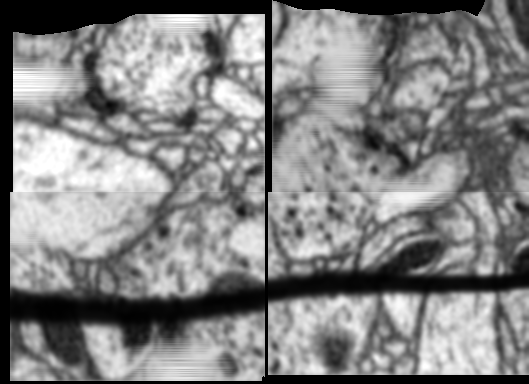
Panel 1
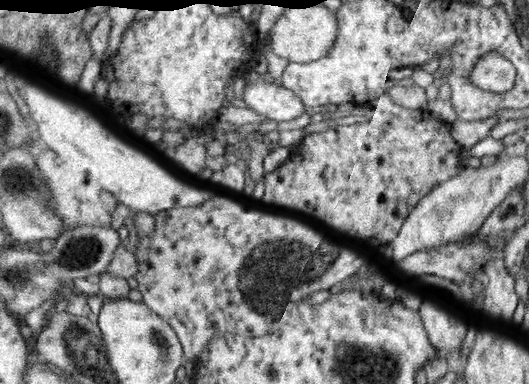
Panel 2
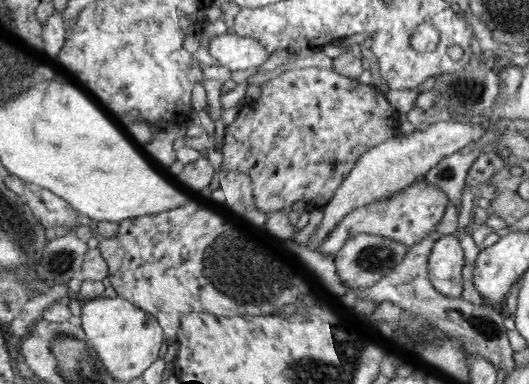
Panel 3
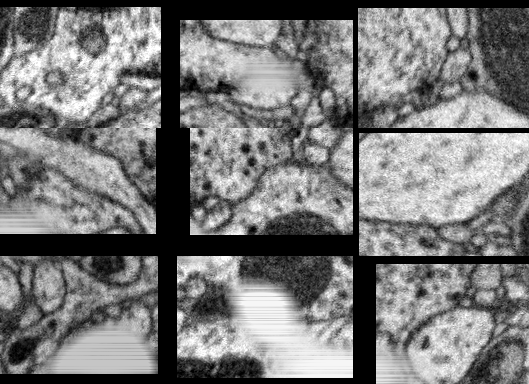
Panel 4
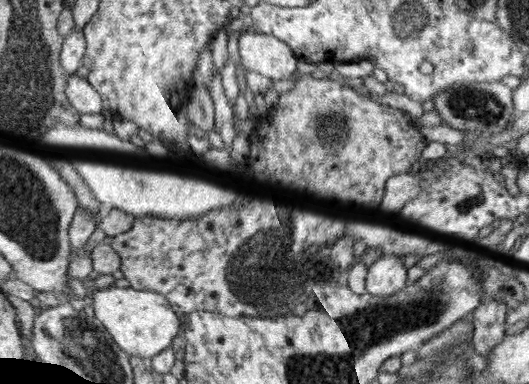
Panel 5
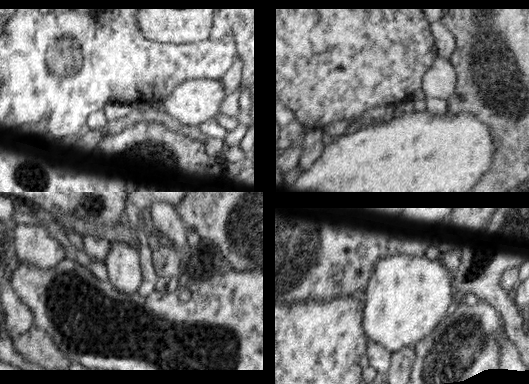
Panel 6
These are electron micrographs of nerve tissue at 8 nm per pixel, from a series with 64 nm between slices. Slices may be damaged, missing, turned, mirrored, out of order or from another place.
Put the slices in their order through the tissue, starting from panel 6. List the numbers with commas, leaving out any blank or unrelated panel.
6, 5, 4, 3, 2, 1

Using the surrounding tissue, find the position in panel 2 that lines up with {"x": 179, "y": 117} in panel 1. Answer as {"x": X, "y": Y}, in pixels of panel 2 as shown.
{"x": 198, "y": 118}

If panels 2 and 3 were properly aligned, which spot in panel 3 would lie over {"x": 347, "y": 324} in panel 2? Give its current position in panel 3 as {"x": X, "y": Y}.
{"x": 315, "y": 346}

